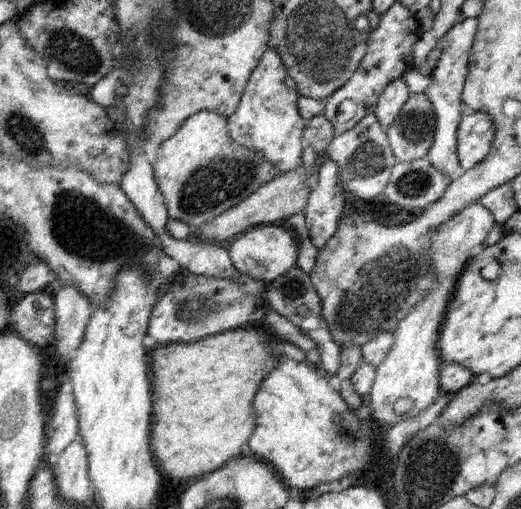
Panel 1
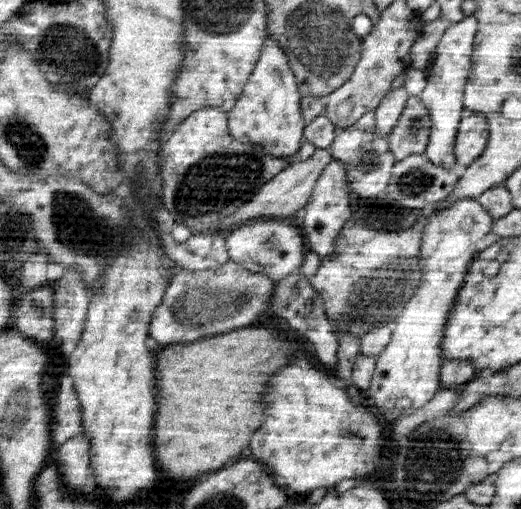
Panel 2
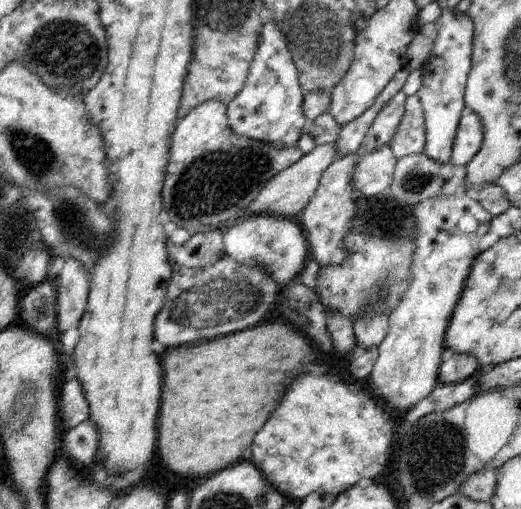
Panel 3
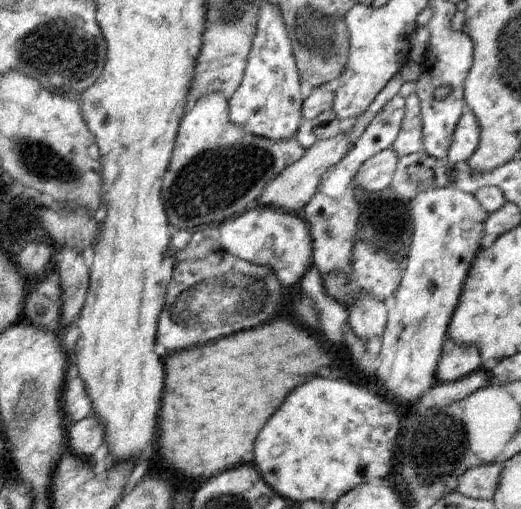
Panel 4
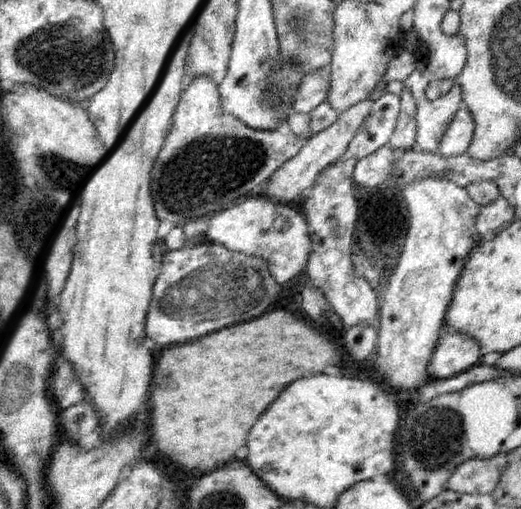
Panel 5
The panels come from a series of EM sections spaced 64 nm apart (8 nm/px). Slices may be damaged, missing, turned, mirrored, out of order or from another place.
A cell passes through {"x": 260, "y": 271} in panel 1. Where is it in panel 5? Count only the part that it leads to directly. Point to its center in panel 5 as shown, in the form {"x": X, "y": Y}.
{"x": 259, "y": 227}

